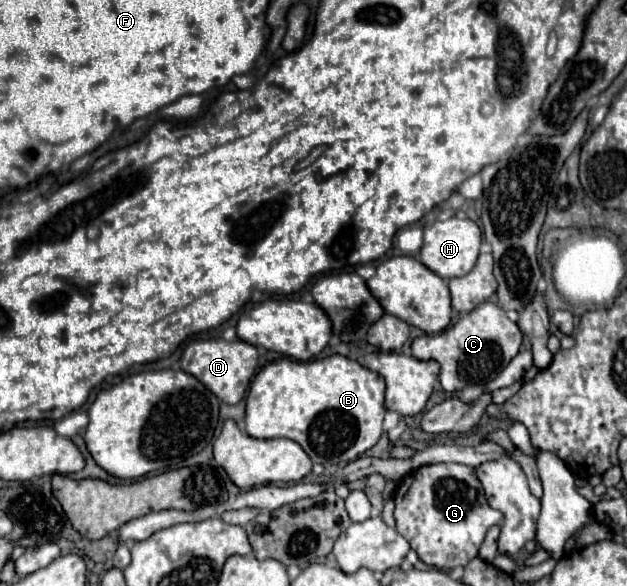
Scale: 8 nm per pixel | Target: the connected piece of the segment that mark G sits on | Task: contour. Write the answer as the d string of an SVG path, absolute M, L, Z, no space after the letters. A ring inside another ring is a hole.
M427 464L409 472L395 490L395 530L411 544L419 560L439 570L465 566L479 554L487 530L503 522L503 512L489 506L471 466Z

